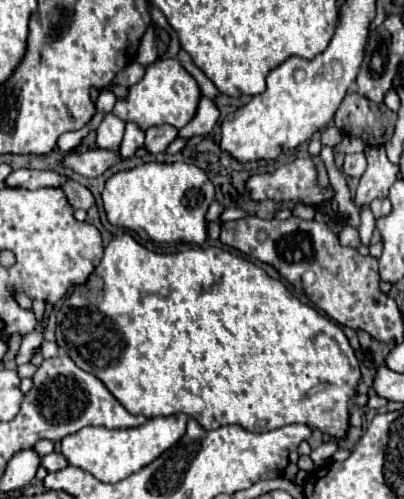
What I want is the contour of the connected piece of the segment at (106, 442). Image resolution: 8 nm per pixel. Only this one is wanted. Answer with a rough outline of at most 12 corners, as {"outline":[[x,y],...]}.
{"outline":[[189,417],[131,429],[83,427],[63,439],[65,459],[103,483],[155,461]]}

